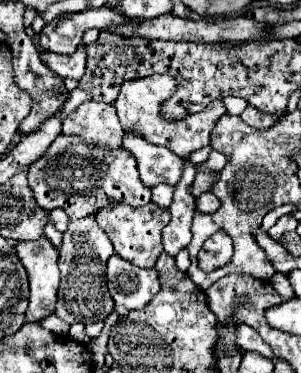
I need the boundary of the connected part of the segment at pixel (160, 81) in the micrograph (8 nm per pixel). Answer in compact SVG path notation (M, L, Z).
M153 74L139 80L129 80L121 86L121 94L113 106L121 118L123 128L135 128L151 144L161 144L171 152L175 152L179 158L189 160L189 154L193 150L209 144L209 136L215 128L215 120L219 120L219 116L223 116L227 110L223 100L213 100L205 110L193 116L187 116L183 120L167 120L161 116L161 106L165 100L169 100L175 94L175 88L177 88L177 80L167 74Z

